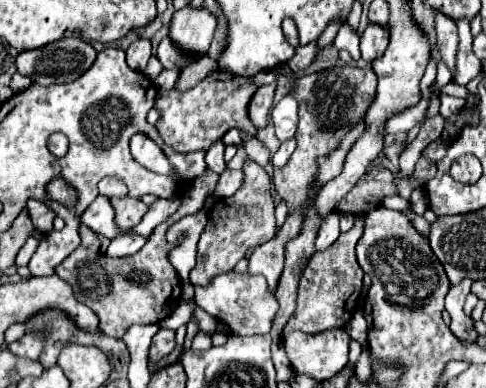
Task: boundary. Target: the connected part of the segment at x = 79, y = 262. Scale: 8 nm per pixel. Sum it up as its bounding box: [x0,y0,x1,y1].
[55,169,219,338]

